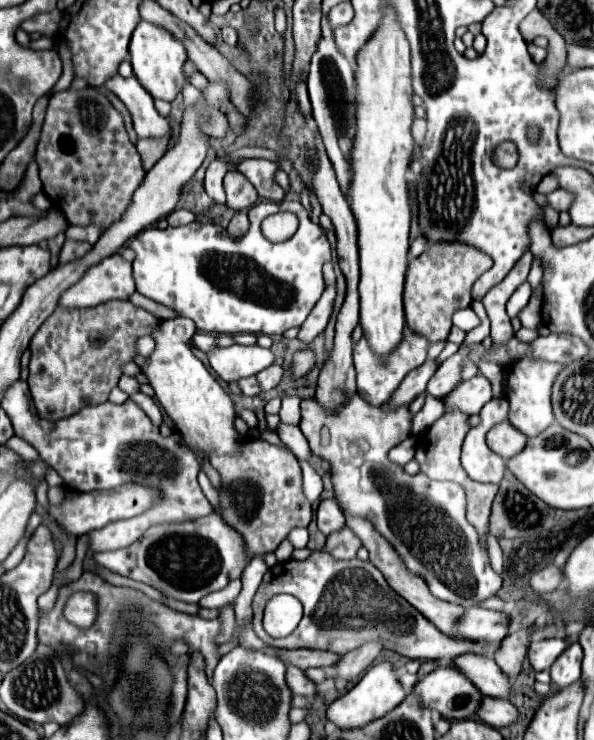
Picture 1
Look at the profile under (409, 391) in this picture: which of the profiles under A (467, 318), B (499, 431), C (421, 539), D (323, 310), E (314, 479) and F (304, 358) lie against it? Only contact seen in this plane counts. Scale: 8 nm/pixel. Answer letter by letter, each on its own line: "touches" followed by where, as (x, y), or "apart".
A: apart
B: apart
C: touches (396, 407)
D: apart
E: apart
F: apart

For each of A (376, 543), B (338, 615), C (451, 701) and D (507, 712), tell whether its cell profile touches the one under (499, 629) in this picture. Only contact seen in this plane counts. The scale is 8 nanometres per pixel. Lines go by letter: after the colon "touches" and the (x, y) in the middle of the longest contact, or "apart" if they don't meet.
A: touches (459, 620)
B: touches (479, 641)
C: apart
D: apart

